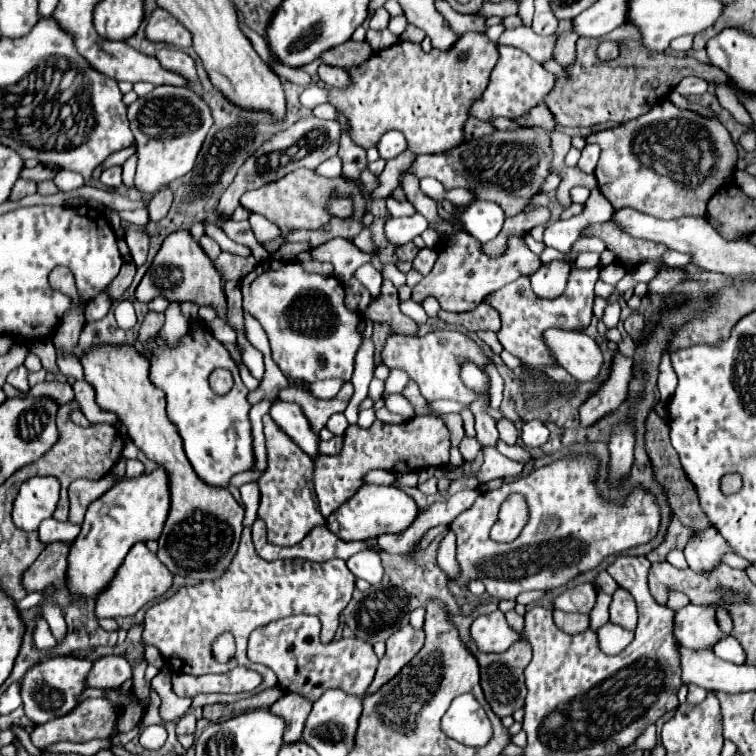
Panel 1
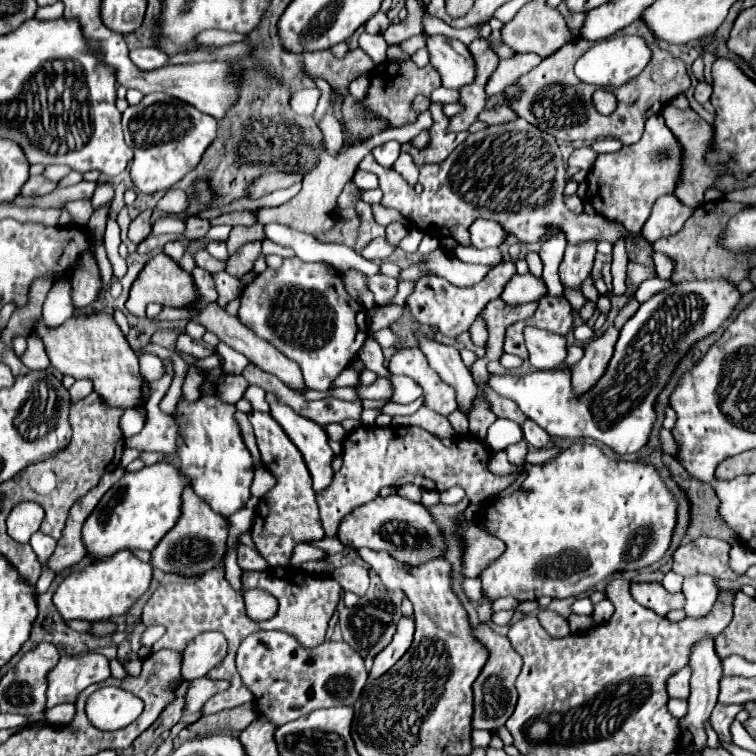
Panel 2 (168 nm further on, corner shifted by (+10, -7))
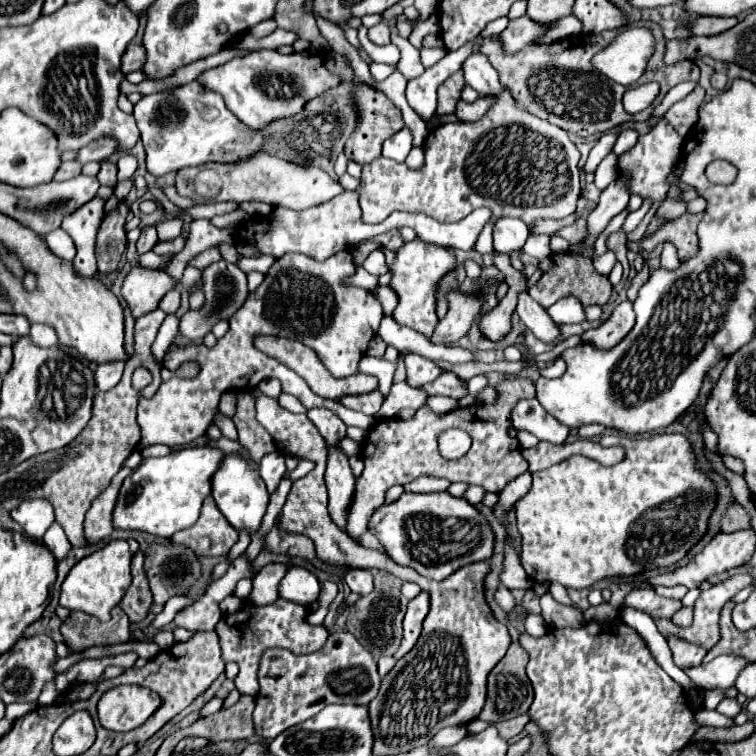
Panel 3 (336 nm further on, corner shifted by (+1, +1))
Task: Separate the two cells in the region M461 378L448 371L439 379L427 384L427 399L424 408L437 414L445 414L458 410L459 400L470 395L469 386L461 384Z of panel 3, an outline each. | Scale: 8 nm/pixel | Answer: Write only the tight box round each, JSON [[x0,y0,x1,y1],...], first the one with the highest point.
[[426,371,470,401],[424,396,459,414]]

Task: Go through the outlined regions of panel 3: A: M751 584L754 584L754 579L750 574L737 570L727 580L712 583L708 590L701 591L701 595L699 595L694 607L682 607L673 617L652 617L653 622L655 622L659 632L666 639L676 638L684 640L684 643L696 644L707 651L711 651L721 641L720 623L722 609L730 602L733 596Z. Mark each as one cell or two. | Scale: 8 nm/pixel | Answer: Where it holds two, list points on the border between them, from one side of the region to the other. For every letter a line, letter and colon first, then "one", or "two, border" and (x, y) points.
A: two, border (694, 607), (693, 616), (689, 624), (678, 624), (672, 617)

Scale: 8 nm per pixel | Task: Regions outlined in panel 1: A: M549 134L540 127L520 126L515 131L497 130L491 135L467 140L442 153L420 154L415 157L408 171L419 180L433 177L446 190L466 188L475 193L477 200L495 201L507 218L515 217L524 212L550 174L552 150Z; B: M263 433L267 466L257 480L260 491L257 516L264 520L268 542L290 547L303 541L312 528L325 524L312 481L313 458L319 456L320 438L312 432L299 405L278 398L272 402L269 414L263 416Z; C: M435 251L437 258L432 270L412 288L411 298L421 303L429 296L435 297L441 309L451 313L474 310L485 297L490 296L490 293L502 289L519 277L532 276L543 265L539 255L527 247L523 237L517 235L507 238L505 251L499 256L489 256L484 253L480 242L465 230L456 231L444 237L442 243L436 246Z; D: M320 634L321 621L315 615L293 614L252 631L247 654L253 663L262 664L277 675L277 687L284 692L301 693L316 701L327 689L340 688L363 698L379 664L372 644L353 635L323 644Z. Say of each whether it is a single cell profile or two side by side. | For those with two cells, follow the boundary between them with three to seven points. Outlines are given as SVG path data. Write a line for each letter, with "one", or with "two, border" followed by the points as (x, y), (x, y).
A: one
B: two, border (269, 413), (272, 420), (309, 456), (313, 457)
C: one
D: one

